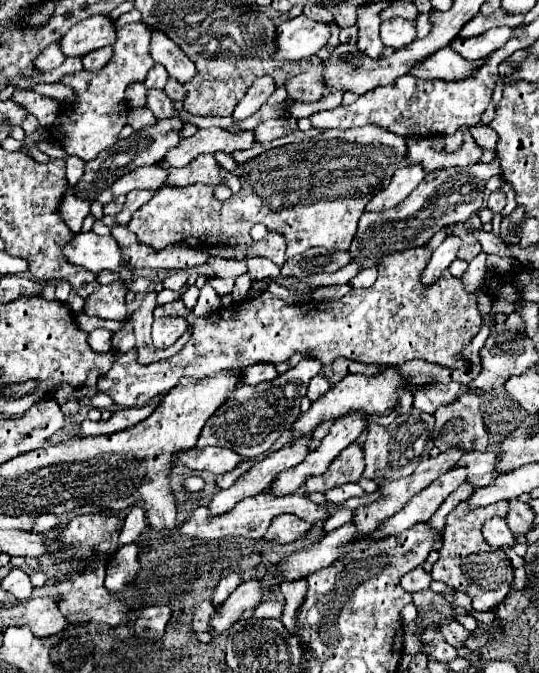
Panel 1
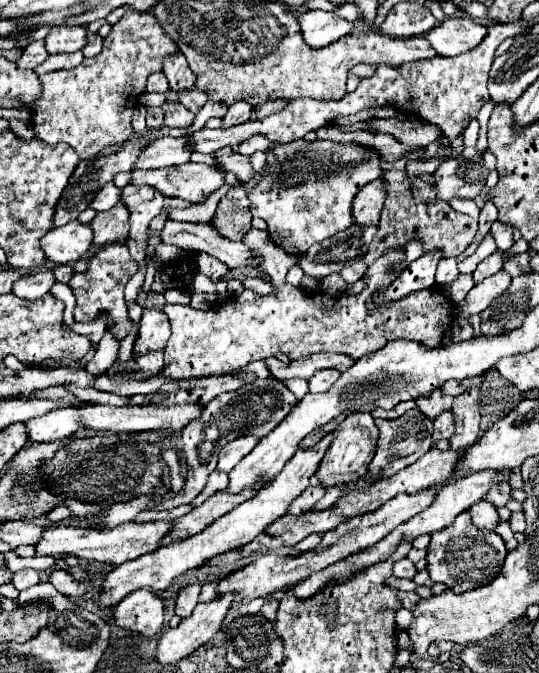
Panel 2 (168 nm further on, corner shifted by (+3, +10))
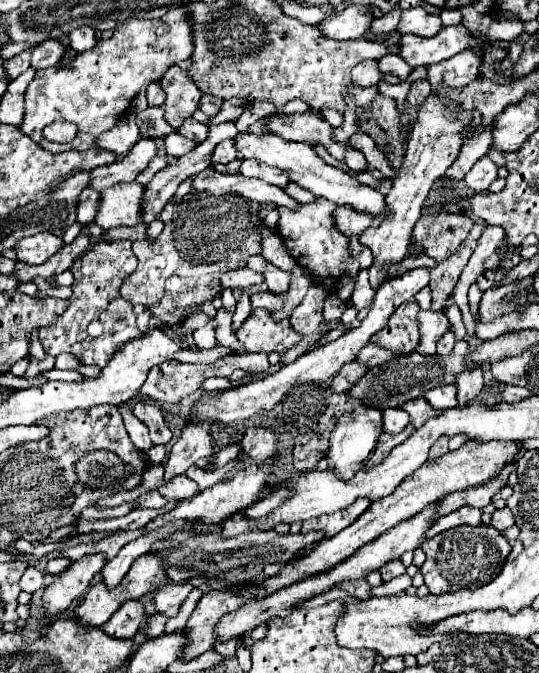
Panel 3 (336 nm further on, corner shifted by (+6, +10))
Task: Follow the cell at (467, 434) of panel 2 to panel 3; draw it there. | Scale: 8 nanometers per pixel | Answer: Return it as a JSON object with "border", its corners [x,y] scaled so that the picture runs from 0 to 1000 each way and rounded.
{"border":[[[881,541],[870,544],[866,553],[855,553],[848,562],[848,594],[852,603],[870,600],[885,591],[885,585],[896,579],[896,550]]]}

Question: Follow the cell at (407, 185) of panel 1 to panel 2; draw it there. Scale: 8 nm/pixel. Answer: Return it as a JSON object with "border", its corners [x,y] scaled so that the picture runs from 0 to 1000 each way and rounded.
{"border":[[[709,264],[679,273],[675,279],[668,279],[653,303],[657,327],[668,336],[686,336],[686,333],[698,336],[705,327],[705,312],[712,306],[712,297],[716,297],[716,273],[709,273]]]}

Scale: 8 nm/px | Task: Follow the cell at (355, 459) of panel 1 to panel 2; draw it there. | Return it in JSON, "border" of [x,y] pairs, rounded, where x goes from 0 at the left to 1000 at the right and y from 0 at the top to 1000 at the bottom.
{"border":[[[660,612],[642,618],[642,624],[620,639],[620,654],[612,660],[612,669],[605,672],[586,707],[597,722],[620,722],[635,716],[653,716],[672,704],[660,704],[675,698],[698,669],[698,654],[701,654],[701,636],[694,630],[694,621],[683,612]]]}

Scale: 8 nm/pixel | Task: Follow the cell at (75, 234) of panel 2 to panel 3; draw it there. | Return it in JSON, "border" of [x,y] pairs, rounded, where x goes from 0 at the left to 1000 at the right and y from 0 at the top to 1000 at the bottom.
{"border":[[[72,345],[65,351],[35,357],[28,363],[32,386],[54,395],[72,395],[83,386],[91,386],[98,377],[106,377],[117,368],[117,357],[95,345]]]}

